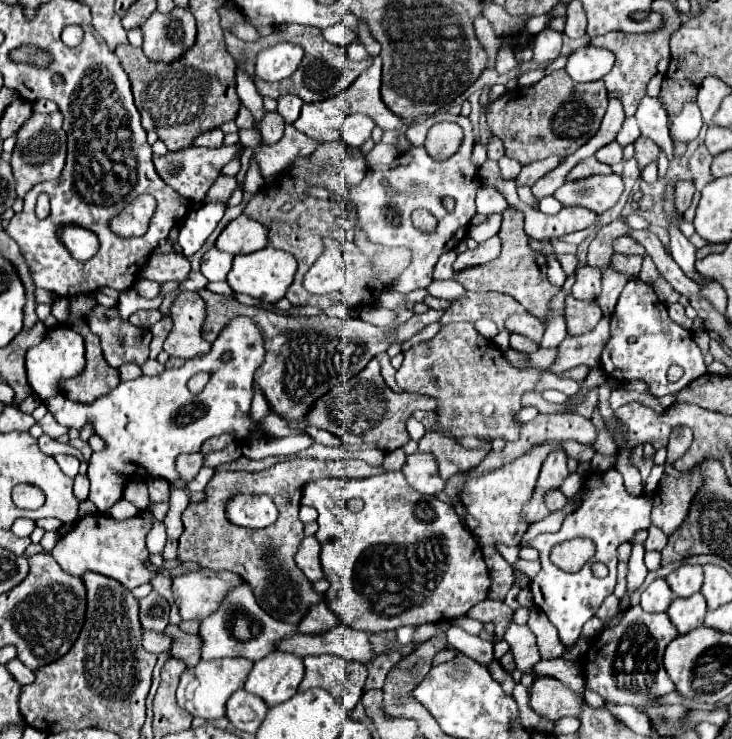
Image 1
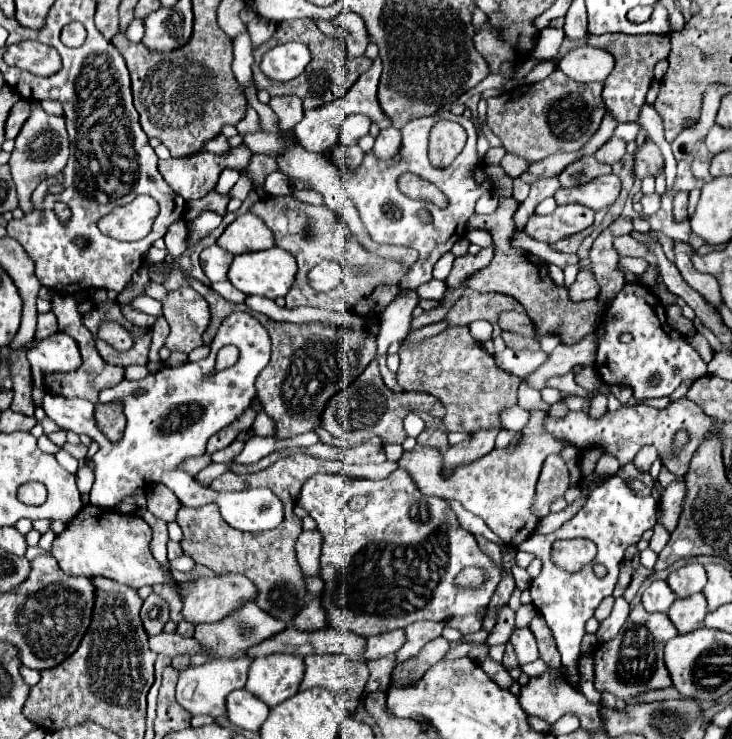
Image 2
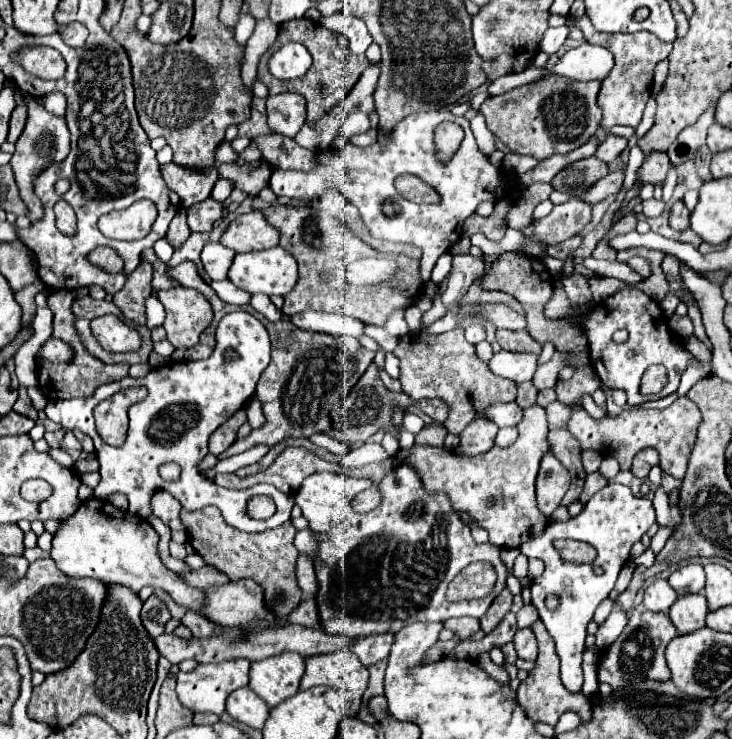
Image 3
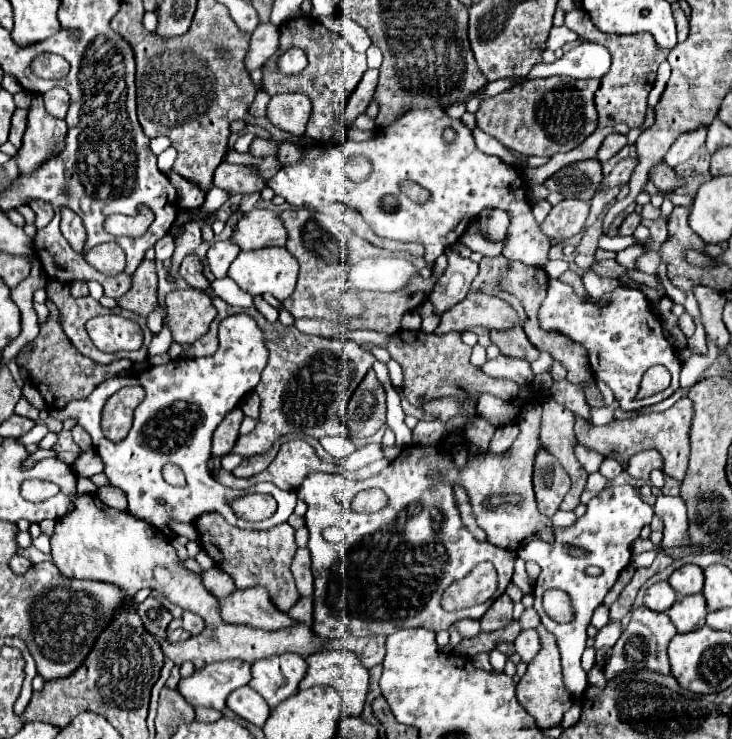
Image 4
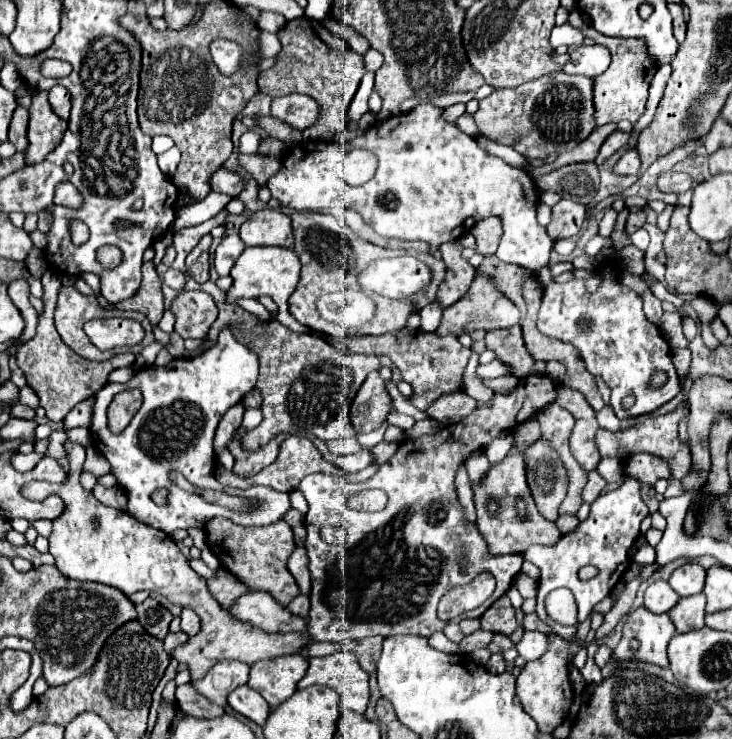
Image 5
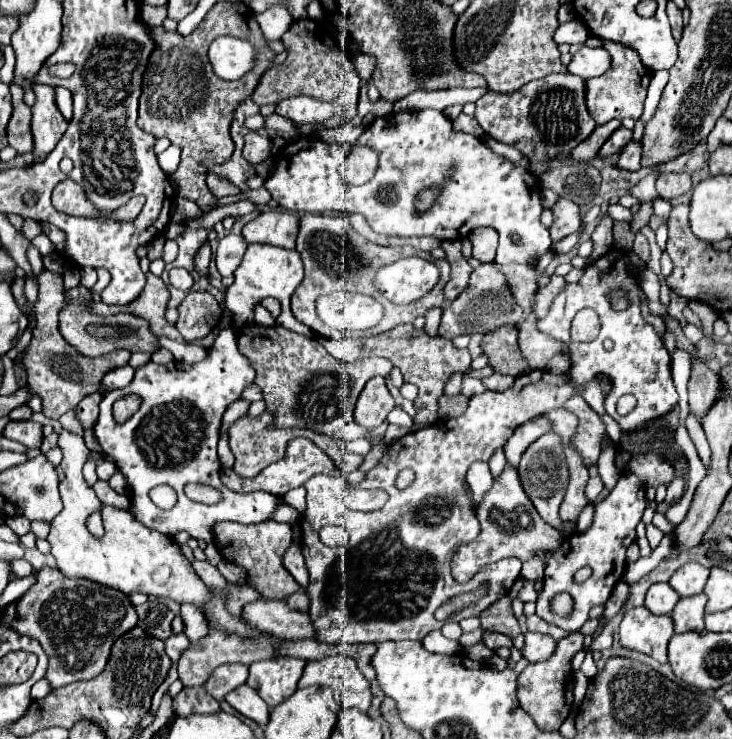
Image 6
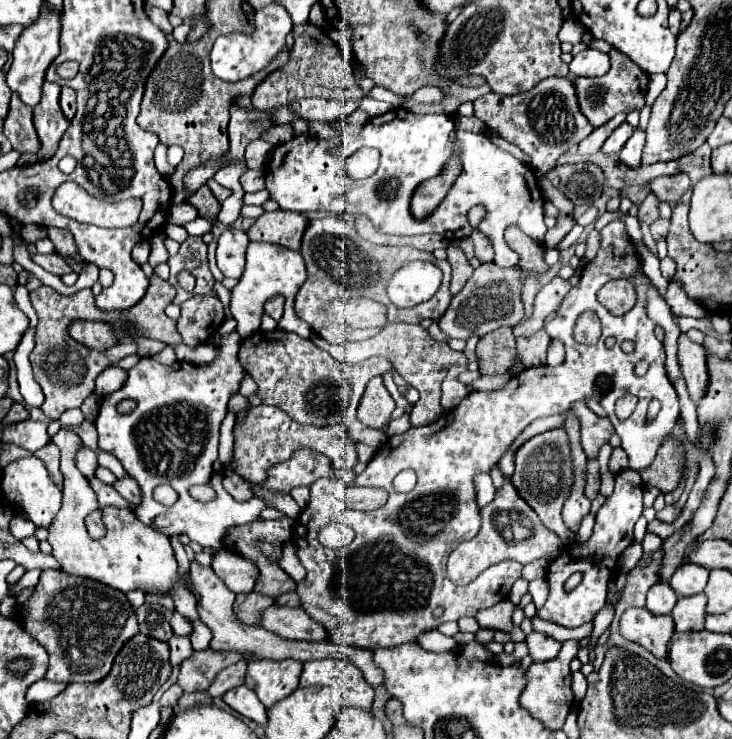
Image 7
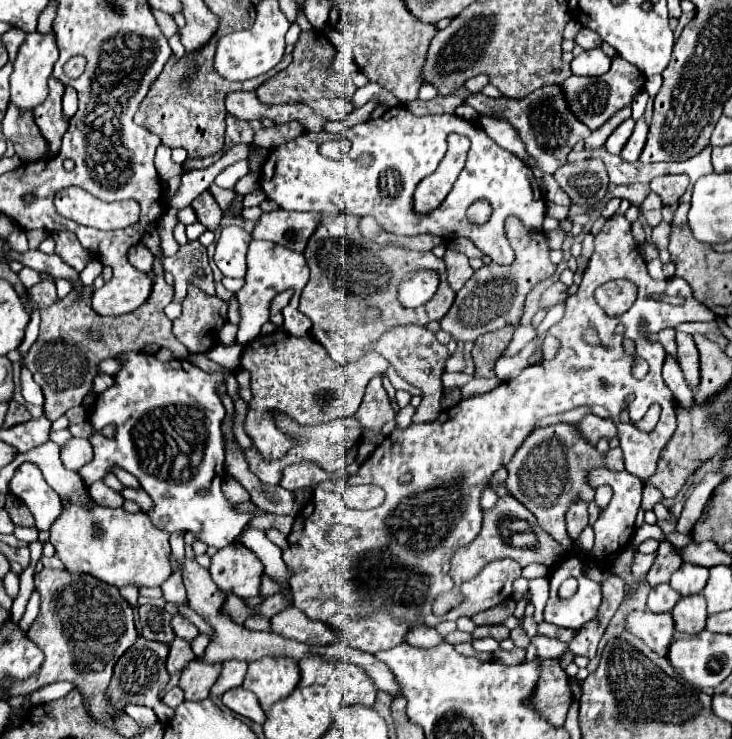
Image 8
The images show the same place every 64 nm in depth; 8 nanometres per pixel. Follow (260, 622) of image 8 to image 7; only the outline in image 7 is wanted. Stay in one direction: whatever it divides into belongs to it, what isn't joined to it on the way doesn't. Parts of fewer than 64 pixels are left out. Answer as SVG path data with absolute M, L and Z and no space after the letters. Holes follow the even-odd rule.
M256 592L250 594L238 594L236 596L236 604L234 604L234 612L238 616L238 620L242 624L248 626L258 626L260 622L260 614L264 608L268 608L272 604L272 600L268 596L260 596Z

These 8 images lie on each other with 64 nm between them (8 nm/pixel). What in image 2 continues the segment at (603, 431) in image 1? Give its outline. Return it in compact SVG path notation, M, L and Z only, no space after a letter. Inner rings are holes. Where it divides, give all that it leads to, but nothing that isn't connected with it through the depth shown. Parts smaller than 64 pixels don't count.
M594 394L590 416L592 418L600 418L602 414L606 414L606 394Z

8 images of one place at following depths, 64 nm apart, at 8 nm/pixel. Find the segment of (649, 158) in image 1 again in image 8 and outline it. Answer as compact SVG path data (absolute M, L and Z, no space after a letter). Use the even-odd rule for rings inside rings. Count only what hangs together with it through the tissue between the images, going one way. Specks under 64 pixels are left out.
M680 174L680 176L660 176L660 178L654 178L650 182L650 190L656 192L662 198L664 206L674 208L674 206L678 206L680 196L686 192L688 182L690 180L684 174Z

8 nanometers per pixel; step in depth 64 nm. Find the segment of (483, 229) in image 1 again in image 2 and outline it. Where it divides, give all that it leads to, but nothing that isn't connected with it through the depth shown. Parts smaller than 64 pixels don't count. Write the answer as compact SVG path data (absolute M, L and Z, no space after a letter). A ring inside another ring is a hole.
M470 230L470 232L468 232L468 240L470 240L472 244L478 244L480 248L486 248L493 244L492 237L486 230Z

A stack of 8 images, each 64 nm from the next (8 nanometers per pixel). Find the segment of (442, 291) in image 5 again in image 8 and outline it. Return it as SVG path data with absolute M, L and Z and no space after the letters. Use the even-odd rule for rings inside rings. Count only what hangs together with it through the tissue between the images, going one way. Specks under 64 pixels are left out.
M446 250L444 258L446 262L446 272L448 272L448 284L450 288L454 288L456 292L466 284L466 280L472 276L472 268L468 264L468 258L462 252L456 250Z

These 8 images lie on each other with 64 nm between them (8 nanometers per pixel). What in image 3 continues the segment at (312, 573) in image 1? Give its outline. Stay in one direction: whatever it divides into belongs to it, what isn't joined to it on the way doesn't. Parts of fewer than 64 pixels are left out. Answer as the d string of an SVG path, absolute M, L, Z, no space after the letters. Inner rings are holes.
M300 530L300 532L296 534L294 546L298 548L298 552L304 552L304 554L308 554L308 556L312 558L318 540L320 540L320 536L314 536L310 530Z

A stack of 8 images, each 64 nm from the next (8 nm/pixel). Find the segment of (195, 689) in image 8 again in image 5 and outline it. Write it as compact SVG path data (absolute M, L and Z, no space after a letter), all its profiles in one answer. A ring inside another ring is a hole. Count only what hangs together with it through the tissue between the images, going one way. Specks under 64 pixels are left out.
M68 440L66 442L66 456L68 456L68 478L60 484L60 498L64 500L64 512L54 518L54 530L50 534L50 554L56 558L56 568L74 580L92 580L100 584L114 586L122 590L126 596L146 590L160 596L166 596L170 602L182 608L194 610L201 618L202 630L198 636L192 636L186 644L174 650L174 658L180 664L186 664L190 672L190 682L204 678L206 670L222 660L238 660L244 664L254 664L258 660L270 660L284 654L296 654L302 646L310 640L304 634L268 634L258 630L246 622L236 620L210 594L206 580L198 578L188 564L188 558L178 550L176 542L154 530L134 516L122 510L114 510L104 506L94 498L90 490L80 486L82 464L86 458L86 450L82 444ZM98 518L100 526L94 528L92 520Z

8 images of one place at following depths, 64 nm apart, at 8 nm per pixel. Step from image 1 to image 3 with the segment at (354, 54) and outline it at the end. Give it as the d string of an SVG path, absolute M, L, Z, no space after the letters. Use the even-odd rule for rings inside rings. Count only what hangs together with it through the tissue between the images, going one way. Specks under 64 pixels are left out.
M336 12L328 18L320 18L320 24L332 32L342 34L344 38L348 38L350 42L350 50L354 50L356 54L364 54L366 48L372 44L372 36L366 28L366 24L346 12Z

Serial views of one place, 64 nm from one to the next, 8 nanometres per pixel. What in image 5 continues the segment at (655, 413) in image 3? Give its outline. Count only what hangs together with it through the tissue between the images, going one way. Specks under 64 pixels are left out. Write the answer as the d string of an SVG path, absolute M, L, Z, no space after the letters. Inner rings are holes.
M678 406L678 410L674 410L672 414L658 416L658 418L648 418L644 424L634 426L626 432L616 432L614 434L614 432L608 432L608 430L600 428L598 434L596 434L596 446L598 446L602 456L614 456L614 458L620 458L620 460L628 460L630 454L636 454L636 452L656 454L656 456L660 456L668 462L668 466L672 470L672 478L682 480L690 472L690 466L692 466L688 448L684 444L680 444L680 440L678 440L678 422L684 414L686 414L684 406Z

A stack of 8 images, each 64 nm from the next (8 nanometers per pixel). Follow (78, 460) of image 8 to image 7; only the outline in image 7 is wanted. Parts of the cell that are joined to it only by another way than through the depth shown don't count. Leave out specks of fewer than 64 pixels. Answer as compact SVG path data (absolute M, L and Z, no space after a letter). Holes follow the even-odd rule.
M80 444L80 450L76 452L76 466L78 470L88 478L92 480L94 478L94 470L98 466L98 458L96 458L96 452L84 444Z

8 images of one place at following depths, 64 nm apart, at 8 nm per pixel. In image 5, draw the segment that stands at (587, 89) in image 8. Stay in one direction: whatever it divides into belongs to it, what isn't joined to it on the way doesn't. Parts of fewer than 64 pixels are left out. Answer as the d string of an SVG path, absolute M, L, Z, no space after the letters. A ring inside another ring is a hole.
M574 10L568 18L568 22L582 30L586 38L592 38L594 42L606 46L612 54L612 64L610 68L594 78L594 114L596 114L596 120L598 120L598 126L604 126L608 122L620 122L620 120L630 120L632 124L638 122L638 118L642 116L644 112L644 104L646 104L646 98L648 98L648 86L650 86L650 80L654 78L656 74L656 62L646 54L646 46L642 40L634 40L634 38L608 38L608 36L602 36L598 34L588 18Z

